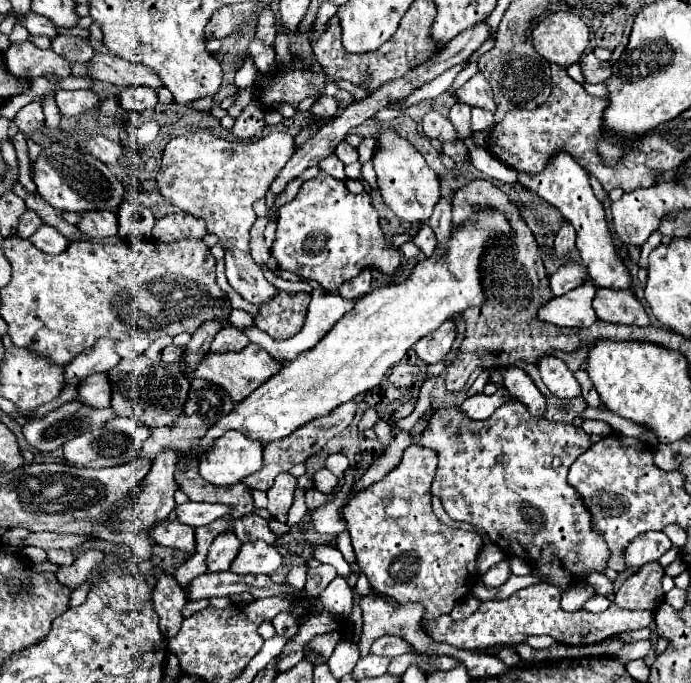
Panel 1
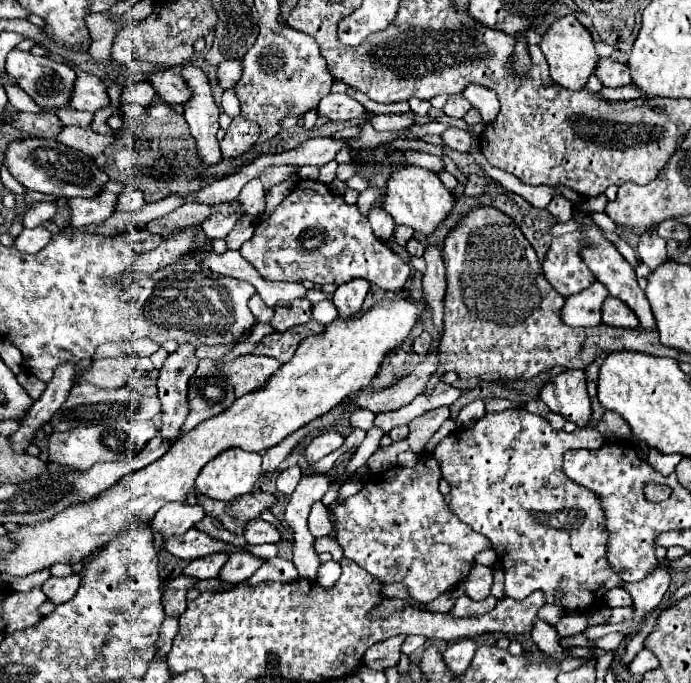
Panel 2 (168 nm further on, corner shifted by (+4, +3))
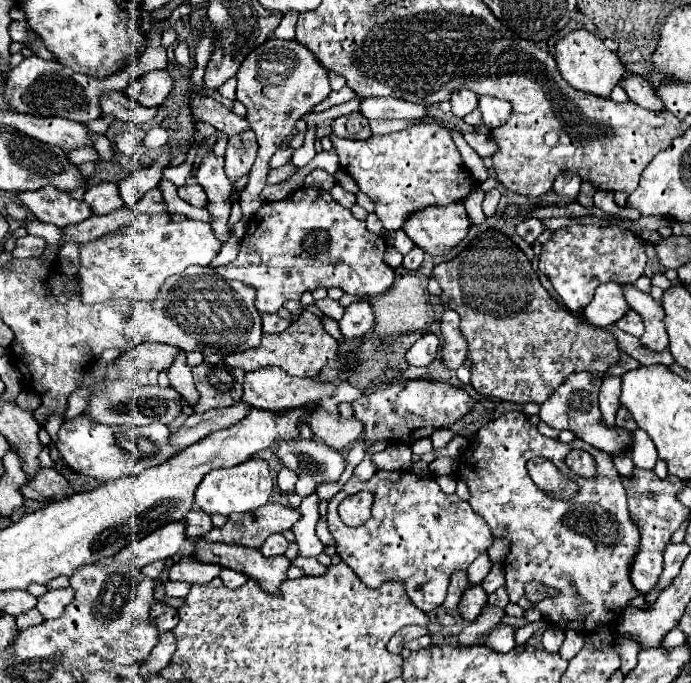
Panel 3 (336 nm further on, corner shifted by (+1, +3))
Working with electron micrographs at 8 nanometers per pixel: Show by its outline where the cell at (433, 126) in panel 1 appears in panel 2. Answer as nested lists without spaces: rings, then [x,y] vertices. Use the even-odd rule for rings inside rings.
[[[450,126],[444,134],[442,134],[446,146],[450,146],[452,150],[458,150],[458,152],[470,152],[472,150],[472,136],[466,132],[466,130],[460,130],[460,128],[454,128]]]

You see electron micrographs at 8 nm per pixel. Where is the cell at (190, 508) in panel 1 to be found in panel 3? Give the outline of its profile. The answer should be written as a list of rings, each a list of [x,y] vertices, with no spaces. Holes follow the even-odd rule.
[[[183,520],[169,522],[167,526],[161,526],[155,530],[155,534],[149,534],[147,538],[141,538],[133,542],[131,546],[125,546],[119,554],[115,554],[115,562],[125,562],[137,570],[141,570],[145,564],[169,558],[181,550],[185,544],[187,534]]]

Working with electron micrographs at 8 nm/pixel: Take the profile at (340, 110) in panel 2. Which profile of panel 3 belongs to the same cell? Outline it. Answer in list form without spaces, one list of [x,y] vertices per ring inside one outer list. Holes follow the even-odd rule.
[[[363,98],[359,112],[369,120],[387,120],[387,118],[423,118],[427,116],[427,108],[411,102],[403,102],[399,98]]]

